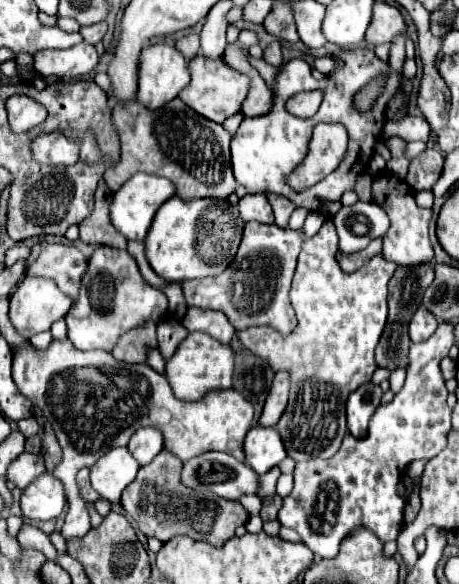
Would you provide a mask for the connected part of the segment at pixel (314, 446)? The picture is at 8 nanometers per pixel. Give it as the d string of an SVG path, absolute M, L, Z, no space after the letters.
M326 219L322 229L312 239L304 241L298 257L298 267L290 289L290 301L298 317L296 329L288 335L282 335L277 330L265 330L265 327L250 327L240 331L242 345L248 347L254 355L268 361L274 371L280 369L290 371L290 381L292 381L290 401L276 427L280 431L288 457L292 457L294 461L306 461L308 457L330 459L340 449L342 439L348 431L346 399L354 389L372 379L372 373L378 367L374 361L374 349L380 341L380 333L384 331L388 319L388 305L386 305L388 281L394 275L396 265L392 261L386 261L382 255L376 255L362 269L354 273L344 273L336 261L336 253L338 253L336 229L334 223Z

